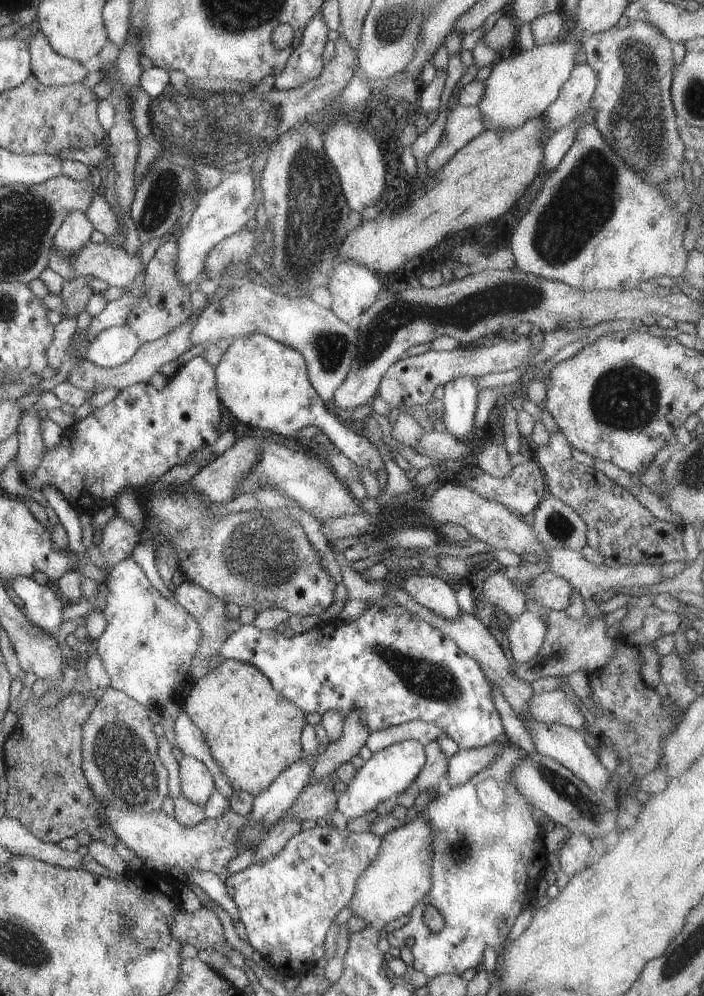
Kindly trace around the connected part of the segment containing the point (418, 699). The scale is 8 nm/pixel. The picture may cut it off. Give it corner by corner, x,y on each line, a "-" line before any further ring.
385,594
378,602
370,602
368,608
363,614
355,621
346,622
338,618
330,620
325,624
314,626
304,633
296,633
293,637
287,638
283,634
276,632
274,629
259,629
258,627
251,625
236,625
233,626
231,635
224,640
224,644
216,650
218,658
223,663
225,660
232,659
238,660
238,662
244,662
246,664
252,664
256,668
259,668
262,674
268,677
268,680
272,683
272,686
282,696
291,700
302,712
306,715
310,712
318,712
323,715
329,710
336,710
340,712
342,716
347,717
352,710
360,708
362,710
362,724
366,724
367,730
371,732
379,731
380,729
388,728
389,726
399,725
412,719
420,719
426,722
434,722
438,724
445,734
452,738
460,749
470,749
483,747
484,745
492,744
494,740
504,735
504,729
502,726
502,720
498,711
494,708
494,702
492,701
492,687
494,684
490,682
481,666
471,656
461,650
461,648
452,640
452,637
445,636
442,630
433,628
420,620
416,616
412,616
408,610
403,607
394,604
394,600
390,600
390,596

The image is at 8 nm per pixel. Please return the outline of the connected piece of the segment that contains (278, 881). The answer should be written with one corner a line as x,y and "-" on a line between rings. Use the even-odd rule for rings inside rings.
319,823
300,831
290,839
276,856
266,862
253,862
246,869
224,878
228,896
238,908
238,916
245,926
248,943
260,951
266,959
272,959
276,968
298,975
312,970
317,963
323,963
326,957
326,942
334,927
332,920
343,908
348,907
358,877
370,864
382,844
382,836
372,831
355,833
335,826
321,826

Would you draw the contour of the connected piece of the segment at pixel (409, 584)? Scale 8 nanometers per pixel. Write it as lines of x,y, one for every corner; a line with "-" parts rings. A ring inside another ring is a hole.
412,575
406,578
404,589
418,604
446,620
458,620
462,610
456,601
457,587
434,575

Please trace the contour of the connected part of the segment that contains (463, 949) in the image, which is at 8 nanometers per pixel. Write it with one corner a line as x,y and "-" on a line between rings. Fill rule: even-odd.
509,739
508,746
500,752
500,756
477,772
462,786
440,792
428,803
423,810
430,830
434,830
432,840
432,888
430,892
412,909
408,915
409,921
401,928
387,934
389,946
402,948
408,946
413,956
415,970
424,972
428,979
438,974
454,974
461,976
468,968
476,969
476,966
484,960
484,950
490,946
497,950
502,947
510,934
510,929
516,920
516,916
522,912
524,902
528,902
528,878
530,878
530,866
538,856
544,854
541,834
542,826
532,817
533,806
518,792
518,788
512,784
512,770
522,762
526,754
518,746
513,745
-
502,776
508,778
508,790
504,798
504,806
490,810
486,808
478,798
478,782
-
426,906
434,906
444,918
444,928
440,932
432,932
424,924
424,910

